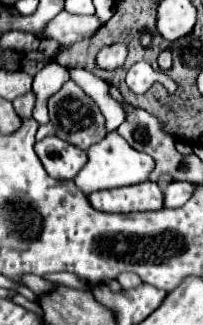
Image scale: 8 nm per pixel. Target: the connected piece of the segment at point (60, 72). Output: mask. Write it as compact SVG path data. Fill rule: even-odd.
M47 63L41 71L35 73L33 91L37 93L37 105L33 109L33 119L39 125L45 125L49 121L47 117L47 101L53 93L57 93L63 83L69 81L69 71L65 67L59 67L57 63Z

